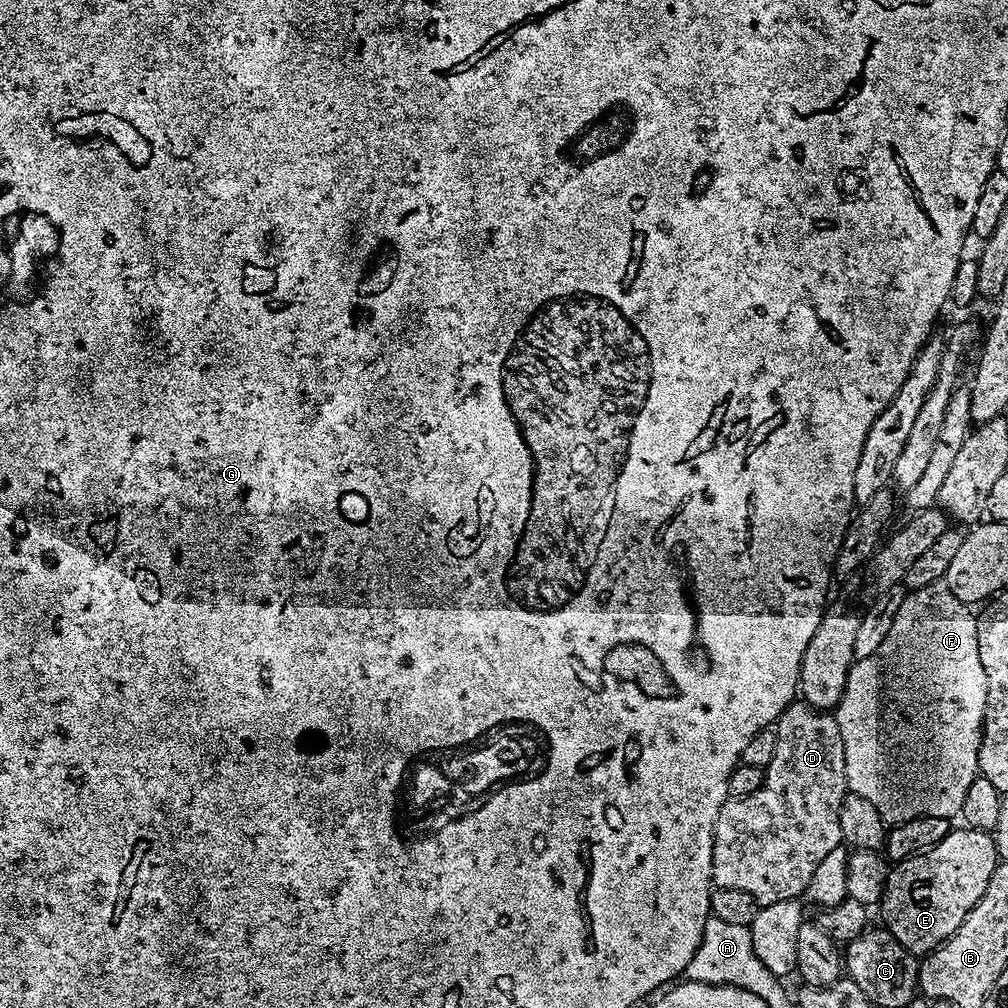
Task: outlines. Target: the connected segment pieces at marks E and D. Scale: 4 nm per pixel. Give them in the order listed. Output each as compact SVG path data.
M967 826L957 827L949 832L946 838L942 838L938 846L918 856L911 856L908 860L899 861L889 871L882 899L883 927L908 952L913 954L933 952L943 940L949 940L956 933L958 926L964 924L970 910L974 910L974 906L982 898L997 863L996 842L992 832L983 832Z
M793 702L776 720L774 758L764 771L764 783L752 794L724 801L714 826L712 847L712 883L716 888L746 890L757 905L786 902L803 897L819 862L830 850L841 847L844 835L838 822L838 810L848 795L846 754L842 730L831 711Z

